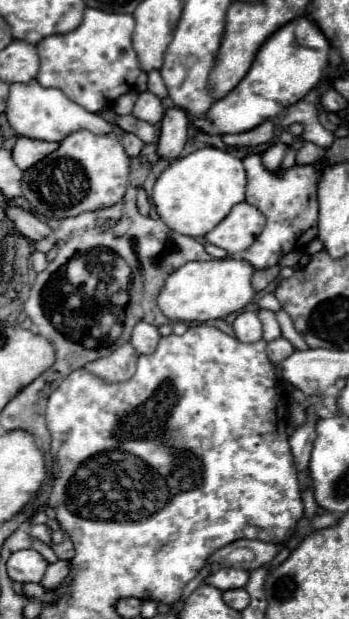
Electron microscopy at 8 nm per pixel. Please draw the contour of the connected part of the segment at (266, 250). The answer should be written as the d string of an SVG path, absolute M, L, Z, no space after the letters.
M248 155L244 159L244 169L248 179L246 201L250 201L250 205L258 207L264 213L266 227L256 237L256 241L248 249L244 249L238 257L250 261L254 269L266 269L278 265L286 253L290 253L292 249L302 249L318 235L316 183L320 171L314 169L314 165L294 165L294 169L288 169L286 173L282 173L282 177L274 177L274 173L266 173L266 169L262 169L260 155Z

